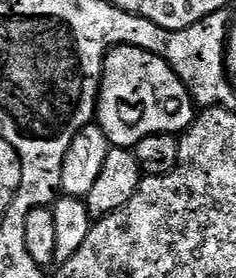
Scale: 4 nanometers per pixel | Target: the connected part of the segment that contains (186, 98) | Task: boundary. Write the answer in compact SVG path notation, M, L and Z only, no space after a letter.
M116 46L115 49L106 53L105 66L101 69L101 89L97 91L97 112L95 115L95 122L107 136L110 147L123 146L132 148L135 144L139 144L139 140L143 140L143 136L151 136L152 134L175 134L180 136L184 134L186 128L192 124L194 117L195 103L192 96L189 95L188 88L179 80L179 76L175 76L175 72L172 68L170 68L159 56L155 56L143 48L135 48L134 46Z

